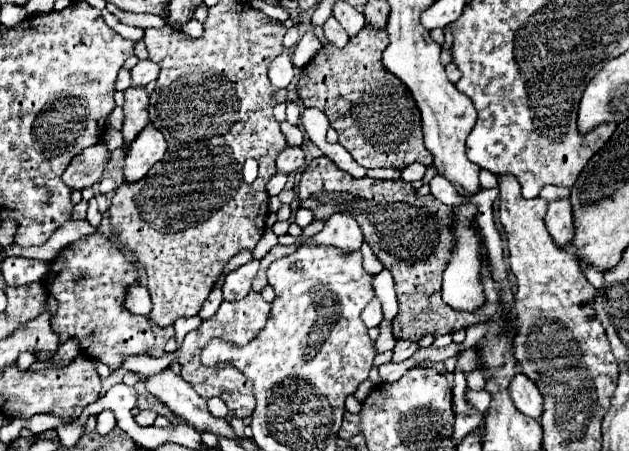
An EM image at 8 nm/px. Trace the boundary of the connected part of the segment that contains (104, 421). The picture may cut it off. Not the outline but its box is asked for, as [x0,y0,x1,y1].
[96,411,116,435]

